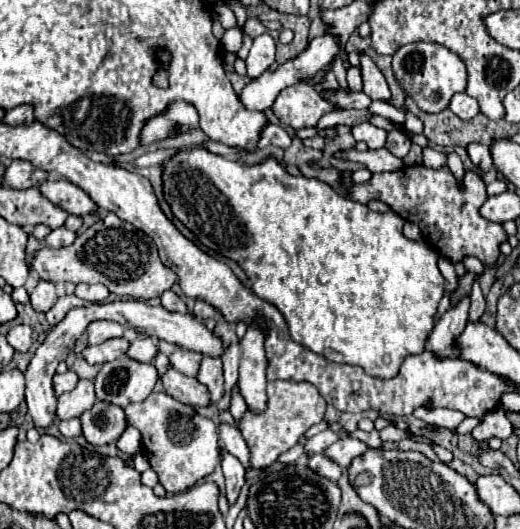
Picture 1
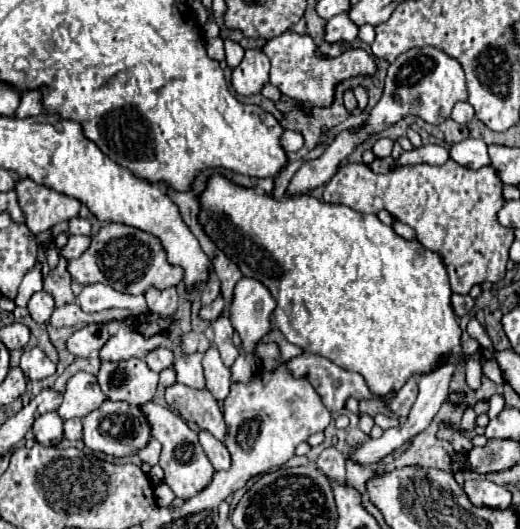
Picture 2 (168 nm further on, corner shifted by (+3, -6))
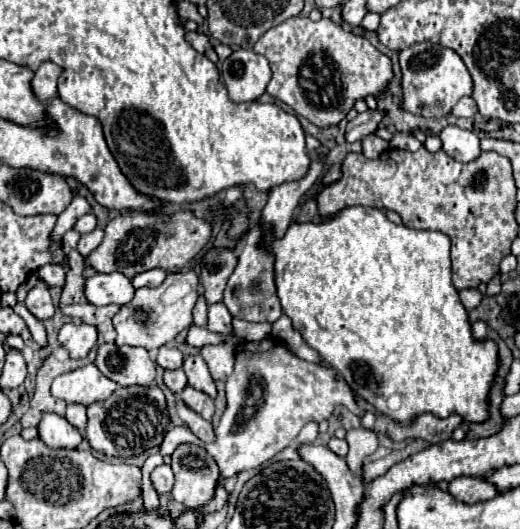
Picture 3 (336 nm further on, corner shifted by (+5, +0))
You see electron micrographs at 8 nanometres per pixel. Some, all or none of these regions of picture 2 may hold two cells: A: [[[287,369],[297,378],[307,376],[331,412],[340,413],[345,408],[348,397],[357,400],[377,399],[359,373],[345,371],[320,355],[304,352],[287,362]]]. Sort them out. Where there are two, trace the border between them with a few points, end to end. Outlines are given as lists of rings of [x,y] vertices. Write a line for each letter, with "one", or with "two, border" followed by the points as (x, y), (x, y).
A: one

